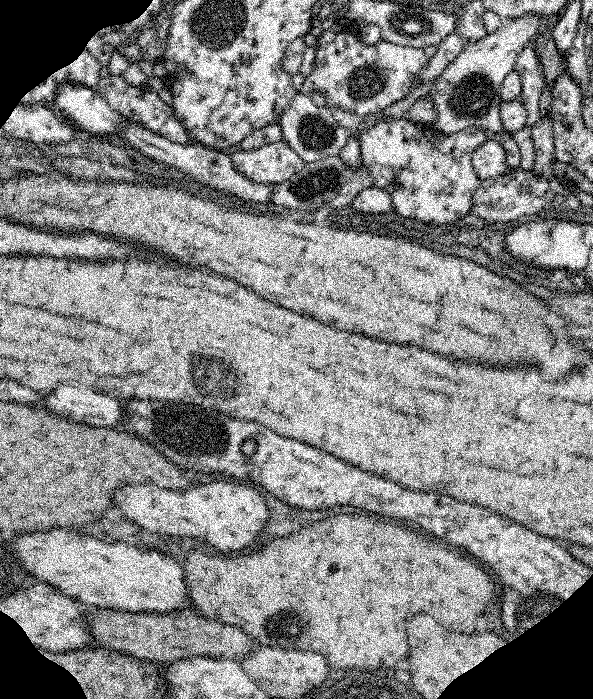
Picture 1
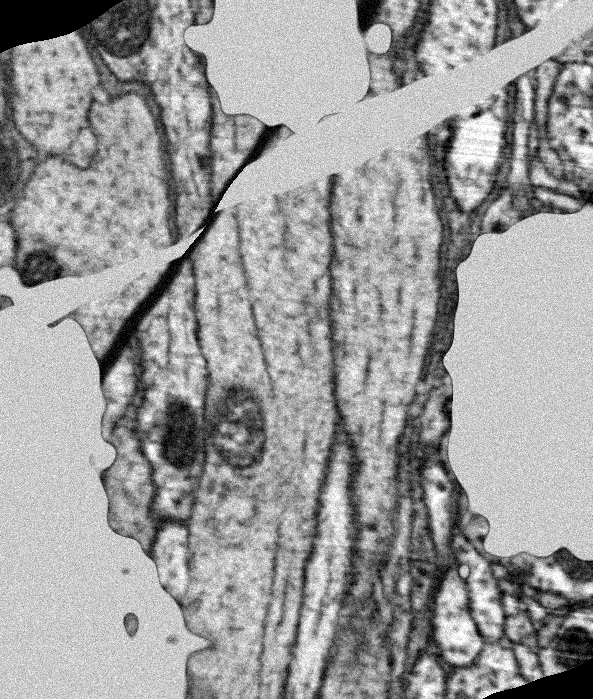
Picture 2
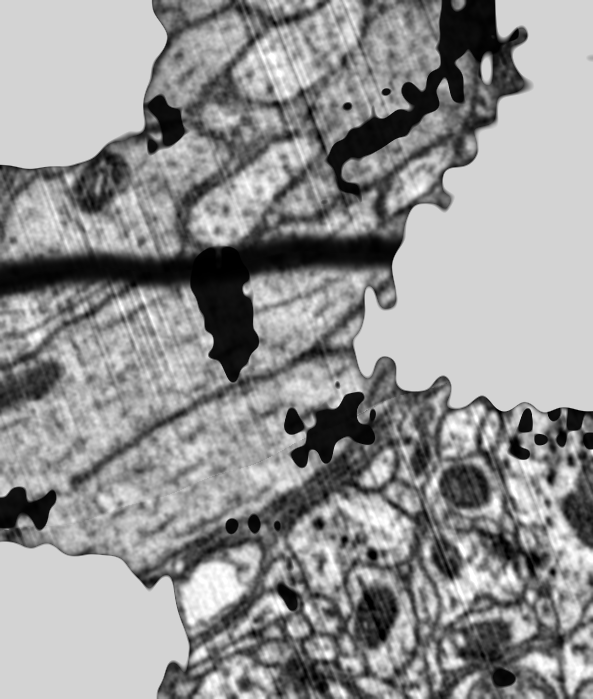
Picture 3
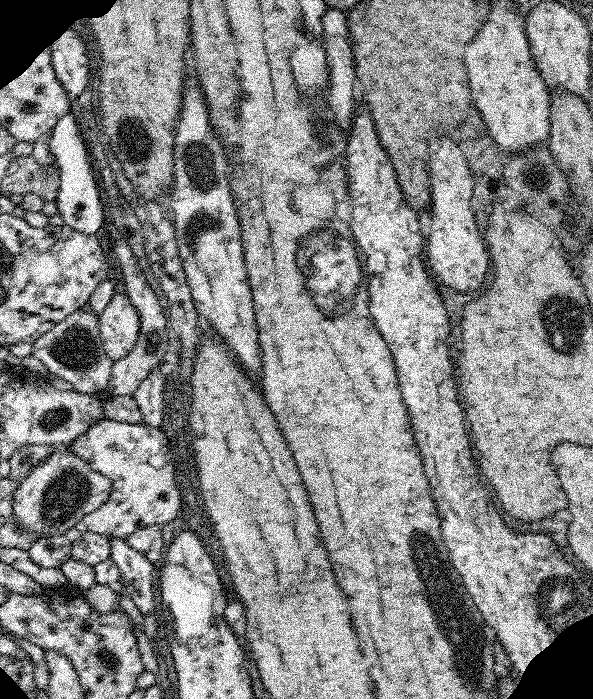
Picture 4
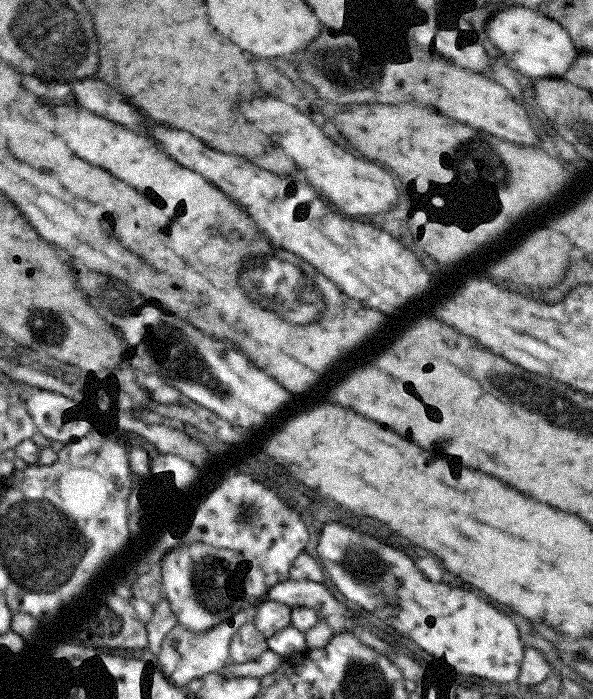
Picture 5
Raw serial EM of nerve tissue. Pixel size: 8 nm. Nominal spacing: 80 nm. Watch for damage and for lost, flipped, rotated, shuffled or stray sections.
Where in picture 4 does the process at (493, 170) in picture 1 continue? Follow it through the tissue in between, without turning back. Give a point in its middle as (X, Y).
(92, 548)

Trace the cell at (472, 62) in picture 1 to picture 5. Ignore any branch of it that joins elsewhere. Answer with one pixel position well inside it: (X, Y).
(204, 583)

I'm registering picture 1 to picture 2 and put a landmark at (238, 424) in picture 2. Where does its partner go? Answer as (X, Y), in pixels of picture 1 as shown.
(219, 381)

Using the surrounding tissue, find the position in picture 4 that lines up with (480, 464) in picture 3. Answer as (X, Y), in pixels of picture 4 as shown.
(81, 331)

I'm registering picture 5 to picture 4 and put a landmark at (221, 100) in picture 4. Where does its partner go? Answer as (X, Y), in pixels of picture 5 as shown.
(75, 233)

